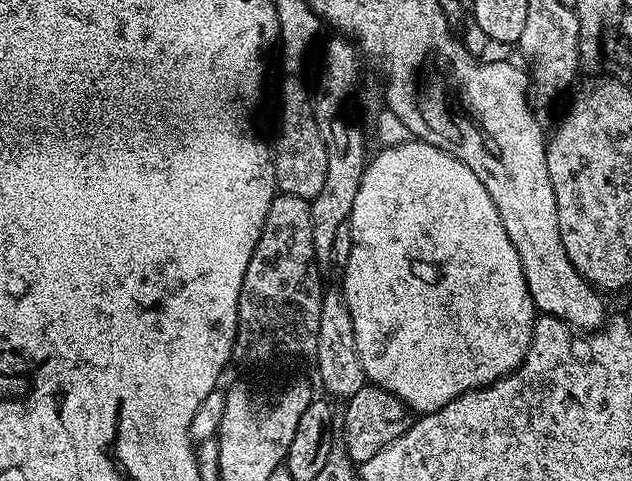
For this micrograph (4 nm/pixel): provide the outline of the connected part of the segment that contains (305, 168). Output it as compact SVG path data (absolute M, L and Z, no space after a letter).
M289 78L281 86L281 116L277 146L272 151L273 165L277 168L277 188L280 193L312 200L323 192L327 180L327 160L331 153L325 137L319 132L313 119L314 99L309 90L297 78Z

